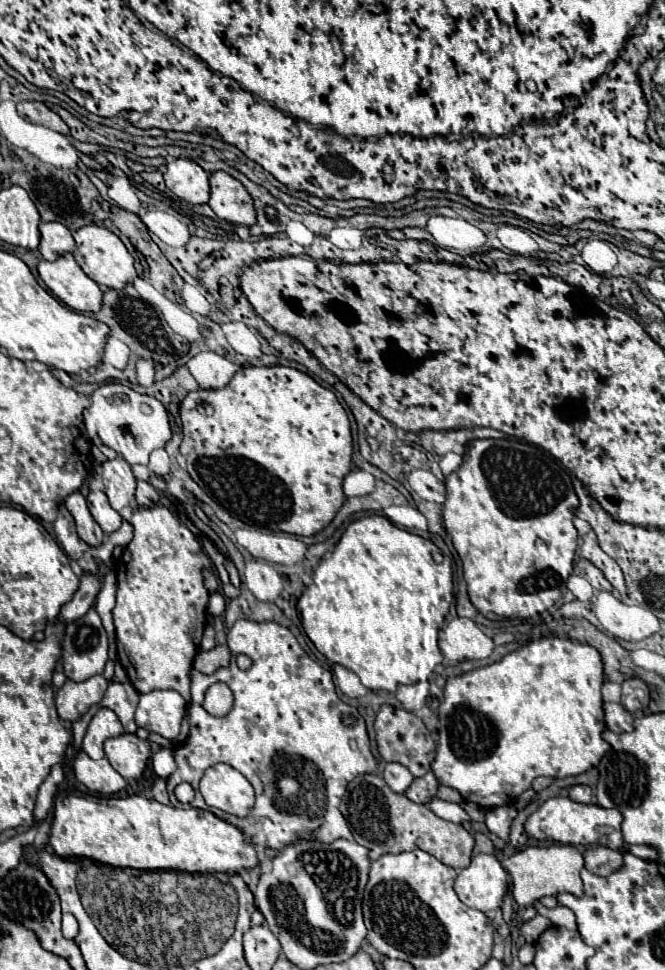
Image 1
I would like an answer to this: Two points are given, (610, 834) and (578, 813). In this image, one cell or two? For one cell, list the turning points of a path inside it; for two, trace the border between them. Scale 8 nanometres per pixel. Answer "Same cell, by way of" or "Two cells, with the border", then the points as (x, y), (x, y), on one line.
Same cell, by way of (592, 835)

